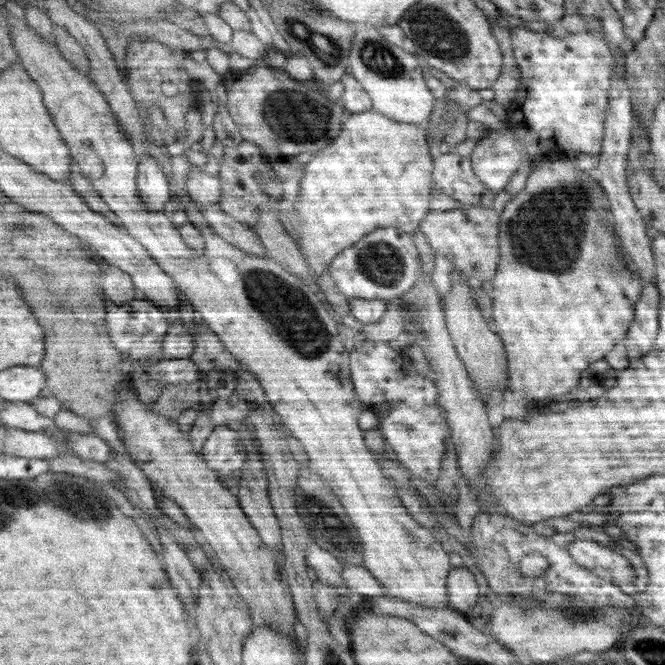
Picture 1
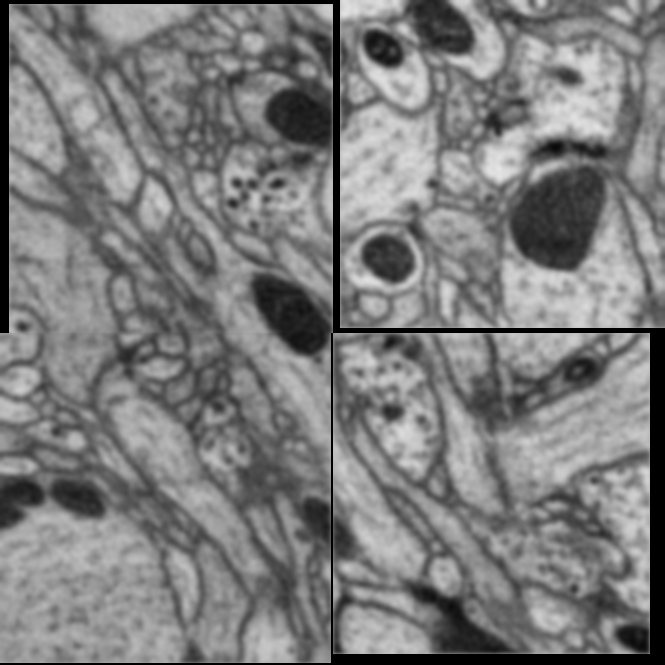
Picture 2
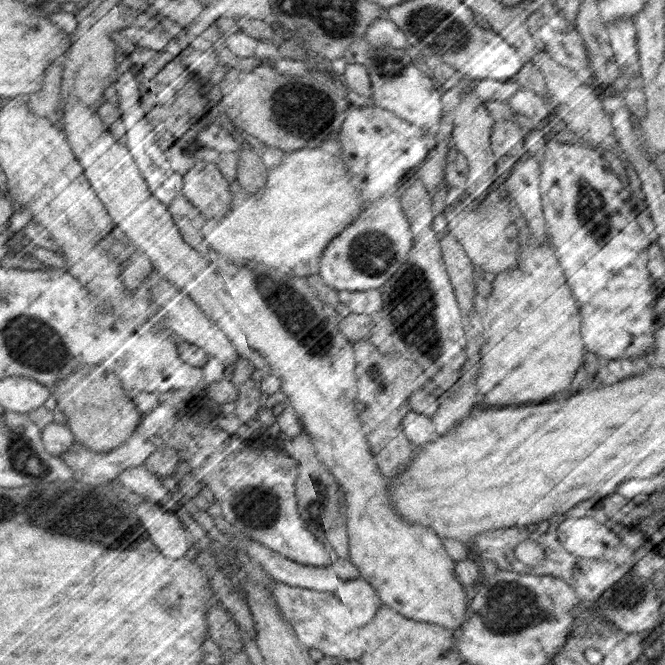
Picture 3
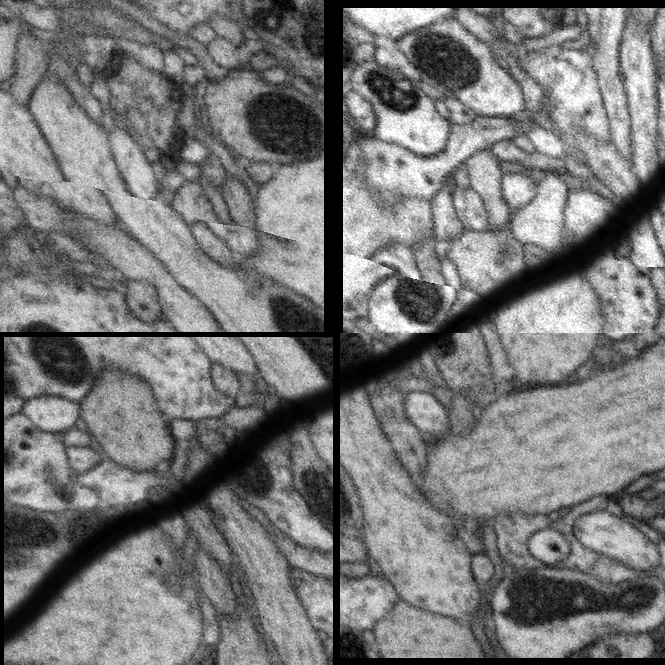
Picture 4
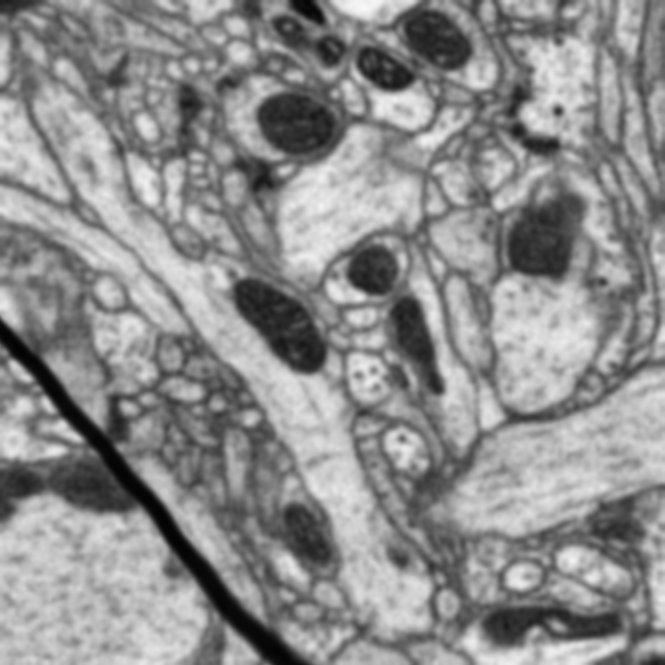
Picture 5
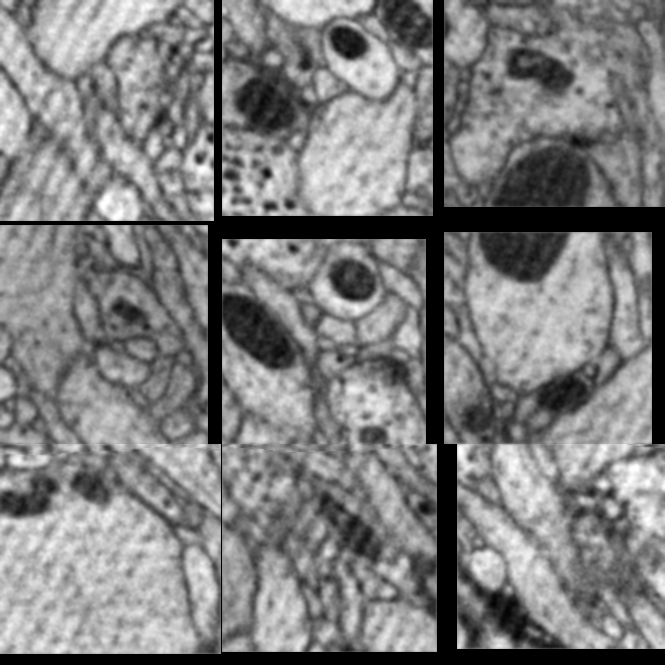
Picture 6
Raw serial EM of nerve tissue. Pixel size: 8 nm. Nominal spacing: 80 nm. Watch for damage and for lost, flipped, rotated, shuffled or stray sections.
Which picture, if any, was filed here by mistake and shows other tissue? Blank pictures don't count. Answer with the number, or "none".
none

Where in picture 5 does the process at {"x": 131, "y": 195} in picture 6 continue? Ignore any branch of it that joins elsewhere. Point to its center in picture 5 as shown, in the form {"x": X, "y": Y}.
{"x": 148, "y": 185}

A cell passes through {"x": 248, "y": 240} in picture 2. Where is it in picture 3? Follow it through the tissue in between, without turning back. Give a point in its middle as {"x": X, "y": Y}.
{"x": 206, "y": 185}

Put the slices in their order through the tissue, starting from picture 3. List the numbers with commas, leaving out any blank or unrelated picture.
3, 4, 5, 1, 2, 6

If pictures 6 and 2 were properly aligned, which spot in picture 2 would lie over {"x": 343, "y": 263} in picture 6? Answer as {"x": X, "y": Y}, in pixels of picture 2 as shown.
{"x": 380, "y": 241}

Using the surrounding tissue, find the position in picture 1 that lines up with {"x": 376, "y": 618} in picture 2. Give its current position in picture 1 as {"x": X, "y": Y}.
{"x": 392, "y": 629}

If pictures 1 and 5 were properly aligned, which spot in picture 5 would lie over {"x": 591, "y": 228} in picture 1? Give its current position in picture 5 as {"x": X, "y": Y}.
{"x": 587, "y": 232}

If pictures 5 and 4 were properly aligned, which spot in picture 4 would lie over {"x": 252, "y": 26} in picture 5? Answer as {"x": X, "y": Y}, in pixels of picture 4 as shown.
{"x": 233, "y": 22}

